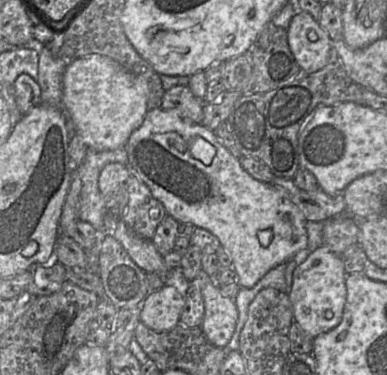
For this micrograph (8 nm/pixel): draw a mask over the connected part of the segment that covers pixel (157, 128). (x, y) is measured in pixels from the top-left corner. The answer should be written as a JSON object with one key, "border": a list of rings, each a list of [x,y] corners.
{"border":[[[148,110],[139,128],[124,148],[131,174],[138,176],[160,201],[168,215],[180,223],[190,223],[215,235],[232,258],[232,268],[241,288],[252,288],[272,268],[294,257],[308,245],[306,219],[286,191],[272,183],[254,179],[220,142],[215,132],[202,123],[193,123],[177,110]]]}

